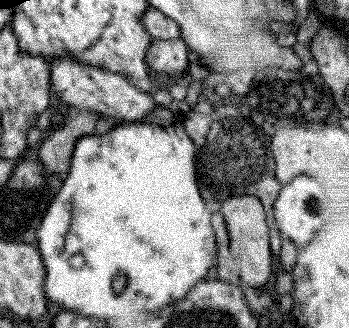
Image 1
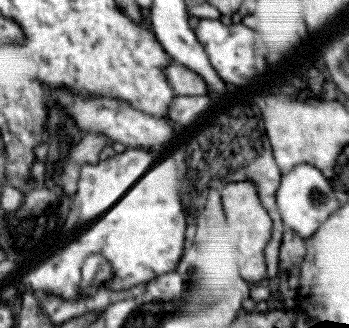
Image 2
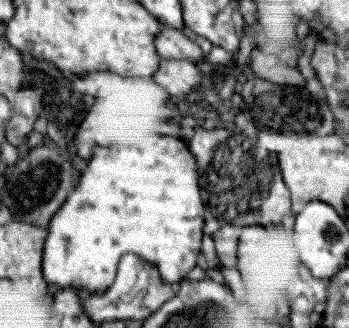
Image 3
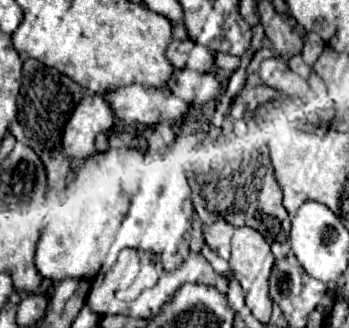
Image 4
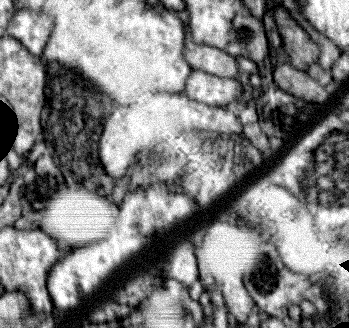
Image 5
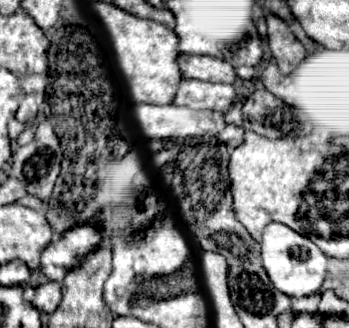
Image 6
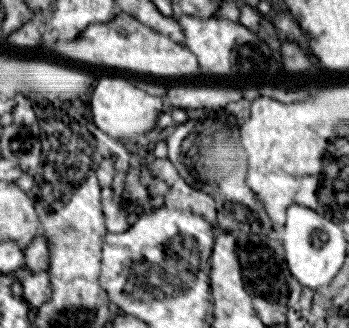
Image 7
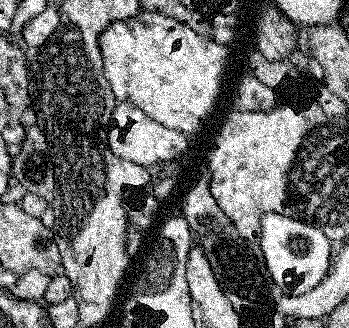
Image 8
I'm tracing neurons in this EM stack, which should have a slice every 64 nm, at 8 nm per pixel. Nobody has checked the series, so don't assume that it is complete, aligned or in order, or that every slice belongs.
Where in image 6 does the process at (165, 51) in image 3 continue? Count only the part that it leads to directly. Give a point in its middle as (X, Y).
(205, 68)

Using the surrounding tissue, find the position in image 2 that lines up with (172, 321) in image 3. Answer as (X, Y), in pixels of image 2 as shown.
(138, 317)

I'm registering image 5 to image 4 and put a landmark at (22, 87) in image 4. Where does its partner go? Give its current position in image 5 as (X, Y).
(50, 103)

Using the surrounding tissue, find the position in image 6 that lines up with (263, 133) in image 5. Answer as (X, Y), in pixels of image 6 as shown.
(244, 130)

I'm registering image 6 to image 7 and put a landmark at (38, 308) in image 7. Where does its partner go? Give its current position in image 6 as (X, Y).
(52, 315)

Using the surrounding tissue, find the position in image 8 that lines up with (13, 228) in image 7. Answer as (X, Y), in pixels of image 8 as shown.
(34, 259)

